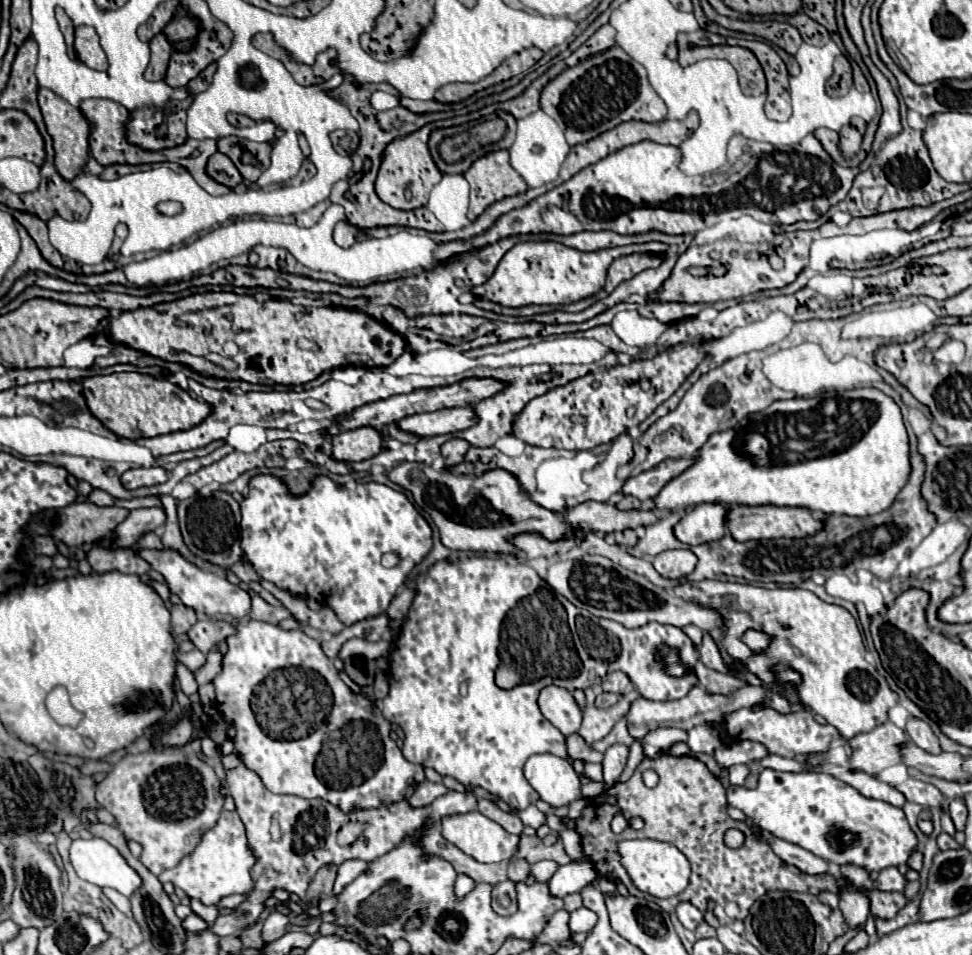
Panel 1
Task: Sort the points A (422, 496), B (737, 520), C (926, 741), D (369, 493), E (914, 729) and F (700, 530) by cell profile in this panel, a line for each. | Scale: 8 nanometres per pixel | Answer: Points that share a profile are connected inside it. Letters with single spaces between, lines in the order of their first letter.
A
B
C E
D
F

